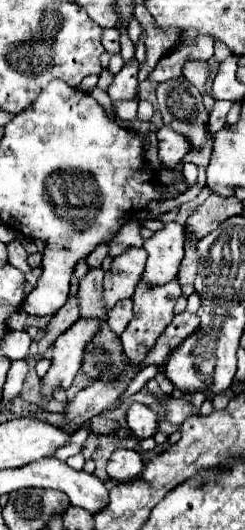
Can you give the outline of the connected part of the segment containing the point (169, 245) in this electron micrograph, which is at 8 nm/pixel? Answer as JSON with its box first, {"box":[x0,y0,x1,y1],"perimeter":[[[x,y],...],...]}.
{"box":[141,222,185,286],"perimeter":[[[177,222],[165,224],[163,230],[155,232],[153,238],[145,240],[143,248],[147,250],[147,266],[141,276],[141,280],[147,286],[163,286],[171,280],[175,280],[179,272],[179,264],[183,260],[183,242],[185,232],[183,226]]]}

